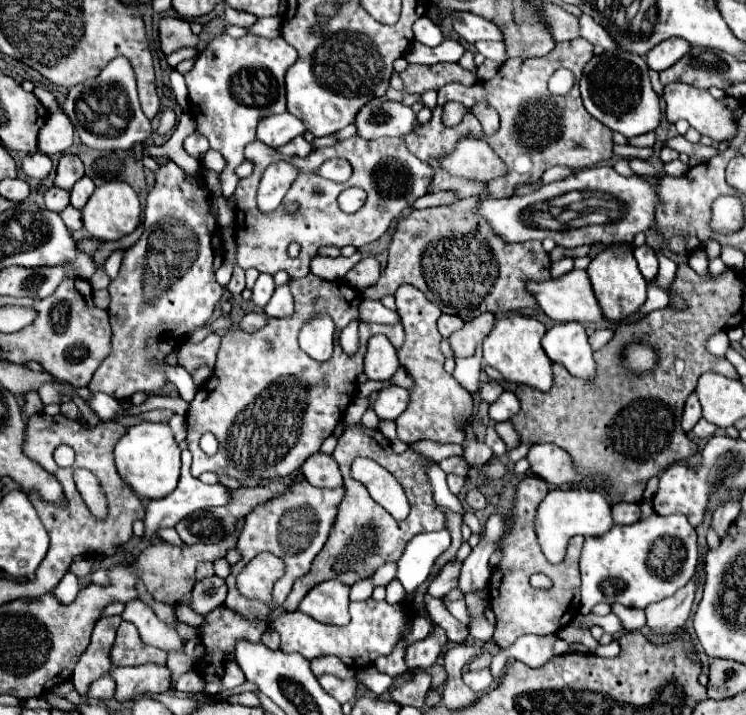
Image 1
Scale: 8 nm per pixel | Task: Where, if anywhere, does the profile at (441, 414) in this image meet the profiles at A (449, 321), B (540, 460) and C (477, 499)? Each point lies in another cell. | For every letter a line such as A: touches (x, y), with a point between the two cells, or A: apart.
A: touches (437, 326)
B: apart
C: apart

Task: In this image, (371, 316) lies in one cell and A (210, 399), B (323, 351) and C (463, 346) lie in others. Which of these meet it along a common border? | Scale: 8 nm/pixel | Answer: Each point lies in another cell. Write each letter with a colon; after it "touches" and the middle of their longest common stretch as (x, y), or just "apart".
A: touches (372, 322)
B: apart
C: apart

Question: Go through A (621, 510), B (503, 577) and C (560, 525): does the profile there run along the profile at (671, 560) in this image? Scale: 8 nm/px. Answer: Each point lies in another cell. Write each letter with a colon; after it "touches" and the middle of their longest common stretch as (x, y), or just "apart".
A: touches (627, 524)
B: touches (581, 582)
C: touches (600, 534)

